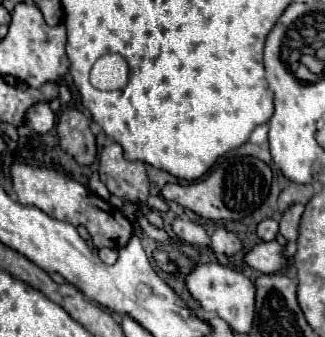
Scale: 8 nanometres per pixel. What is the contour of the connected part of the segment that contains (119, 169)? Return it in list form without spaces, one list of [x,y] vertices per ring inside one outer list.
[[[113,142],[99,156],[99,178],[111,194],[129,202],[145,202],[149,196],[149,178],[143,162],[125,160],[123,148]]]

